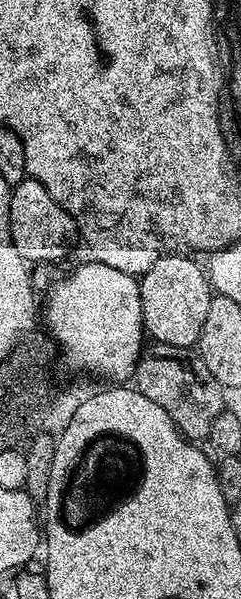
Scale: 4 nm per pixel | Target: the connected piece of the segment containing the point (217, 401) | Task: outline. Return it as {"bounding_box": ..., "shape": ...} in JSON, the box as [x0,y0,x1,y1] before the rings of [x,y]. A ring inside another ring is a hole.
{"bounding_box":[134,354,225,442],"shape":[[[179,354],[147,355],[140,355],[139,361],[135,363],[134,387],[145,394],[145,398],[153,398],[153,402],[157,402],[157,406],[169,414],[181,435],[192,442],[206,441],[213,426],[213,418],[225,411],[225,389],[219,385],[217,378],[213,378],[213,374],[209,374],[209,370],[205,370],[202,360],[198,358],[182,360]]]}

